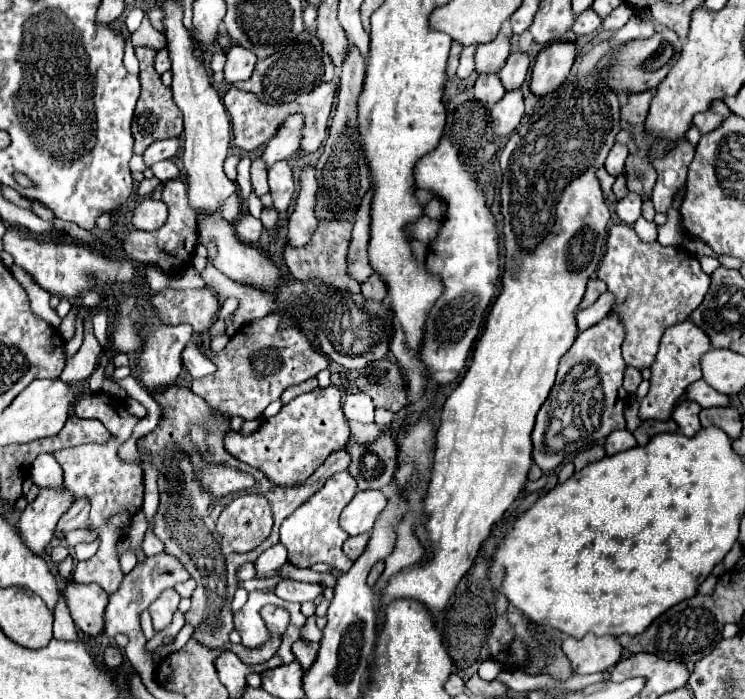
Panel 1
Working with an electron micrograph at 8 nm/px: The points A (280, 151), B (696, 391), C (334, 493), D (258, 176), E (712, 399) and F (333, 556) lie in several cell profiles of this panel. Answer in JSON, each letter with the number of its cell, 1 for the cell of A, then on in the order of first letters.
{"A":1,"B":2,"C":3,"D":4,"E":2,"F":3}

